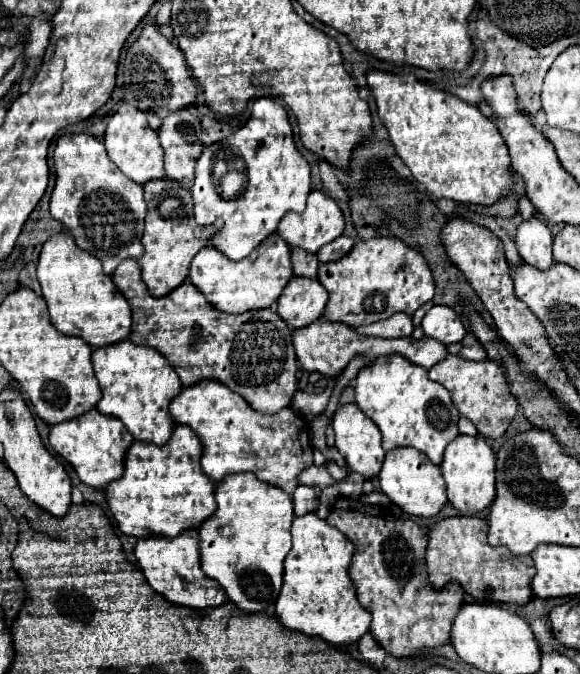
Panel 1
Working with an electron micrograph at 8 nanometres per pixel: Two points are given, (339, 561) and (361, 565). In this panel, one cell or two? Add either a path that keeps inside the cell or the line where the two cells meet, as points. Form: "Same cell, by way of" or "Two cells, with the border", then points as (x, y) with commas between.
Two cells, with the border (326, 519), (329, 525), (339, 529), (355, 546), (348, 574), (355, 586), (359, 603), (371, 614), (372, 621), (368, 631)

